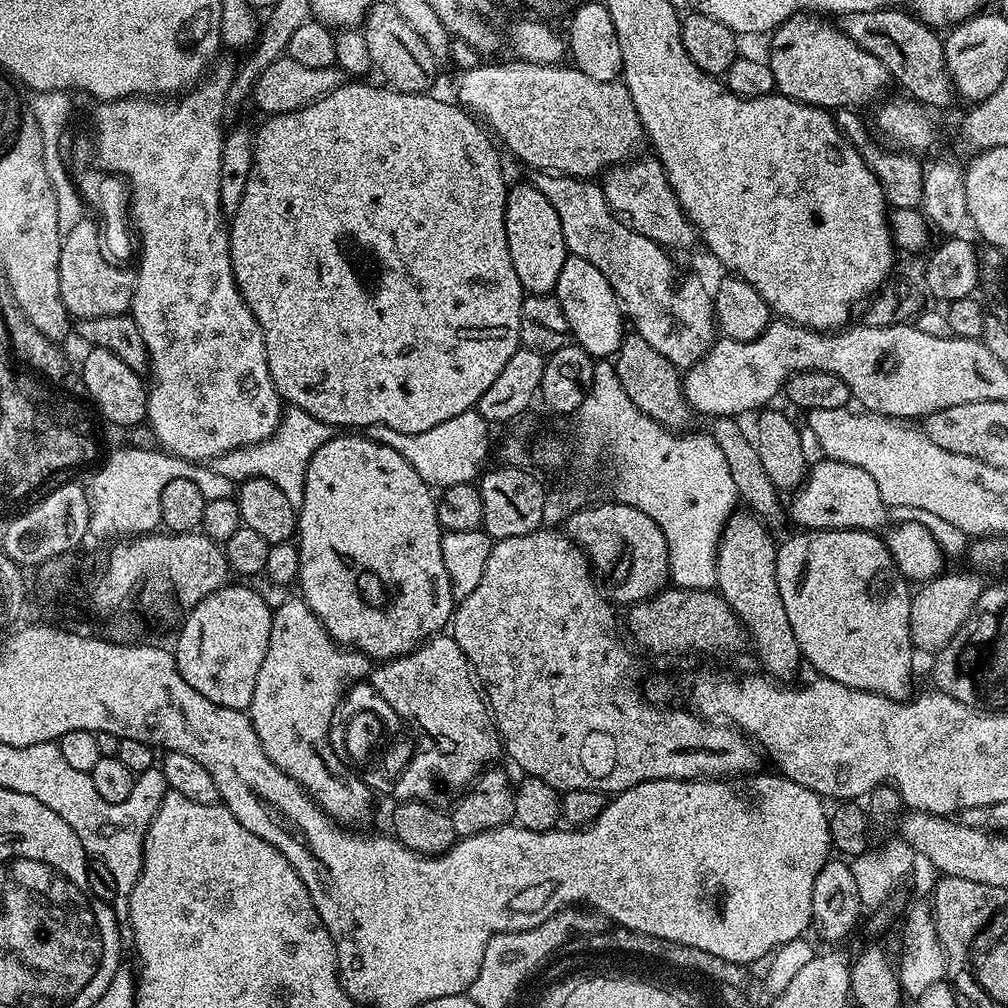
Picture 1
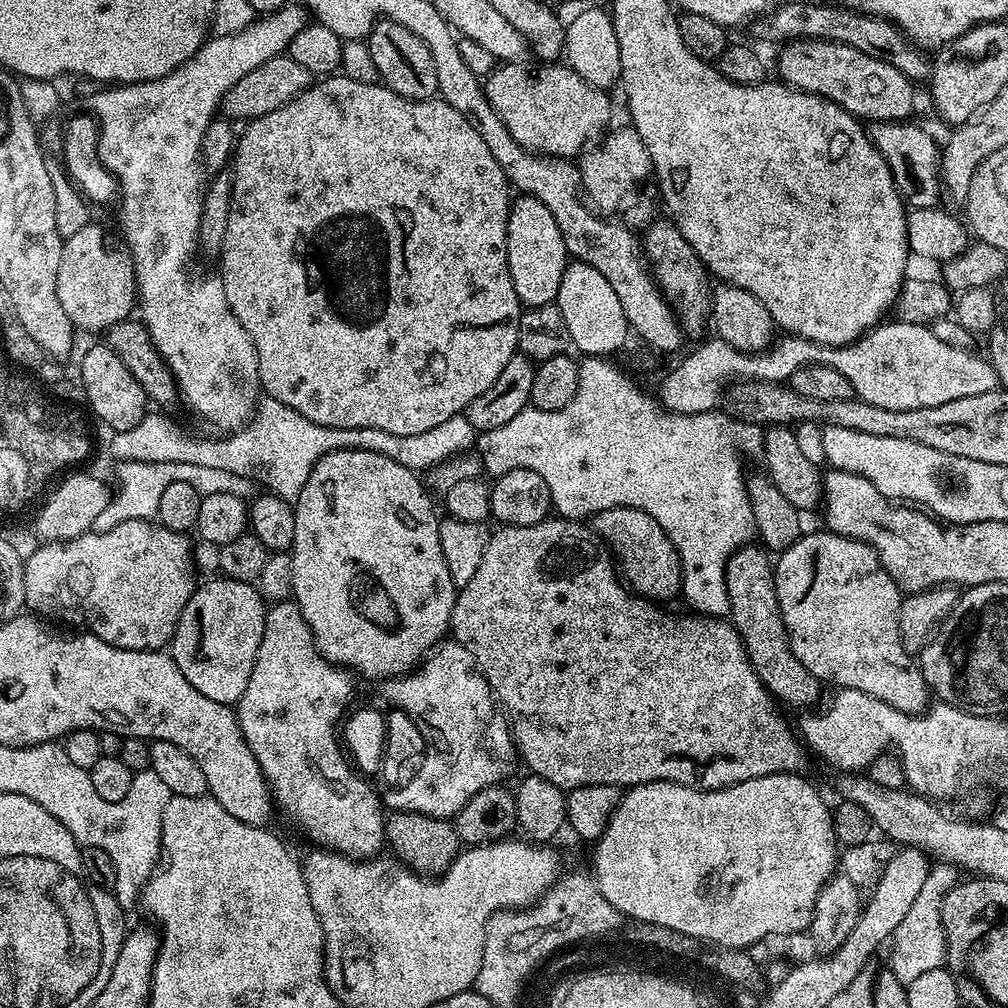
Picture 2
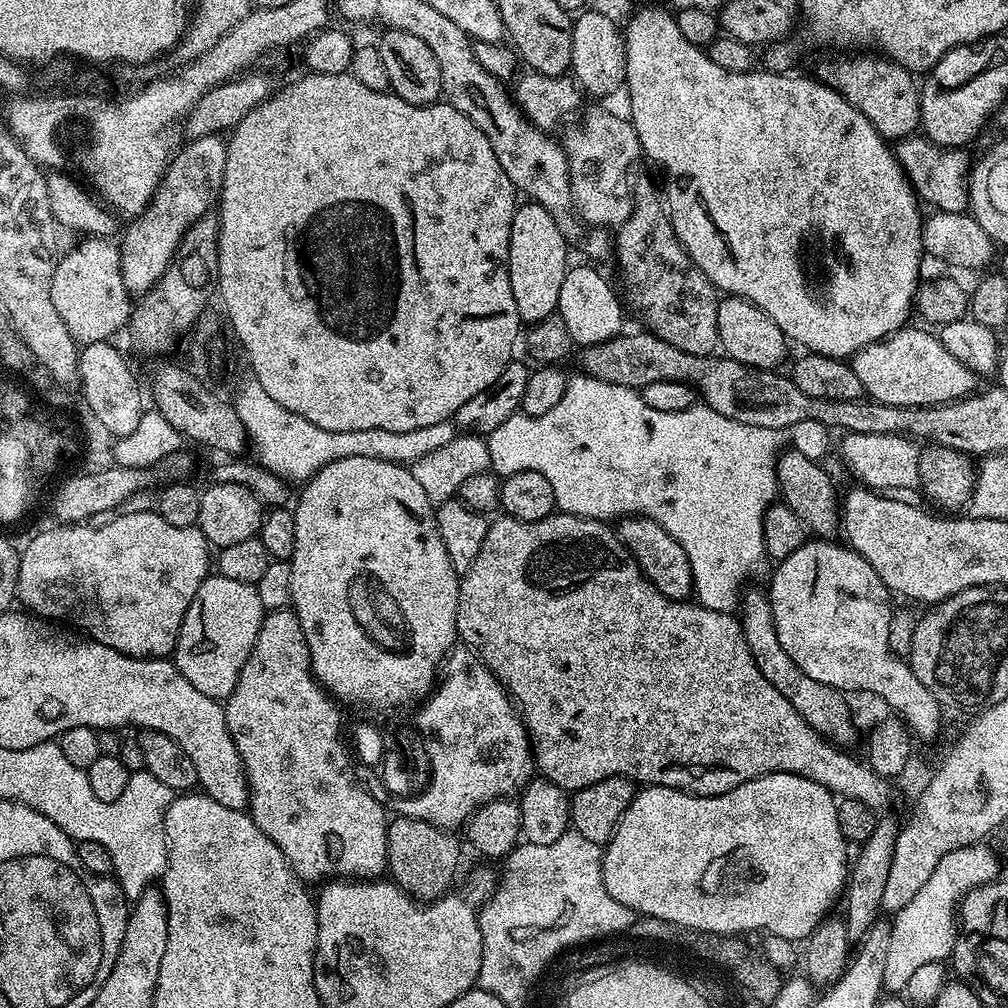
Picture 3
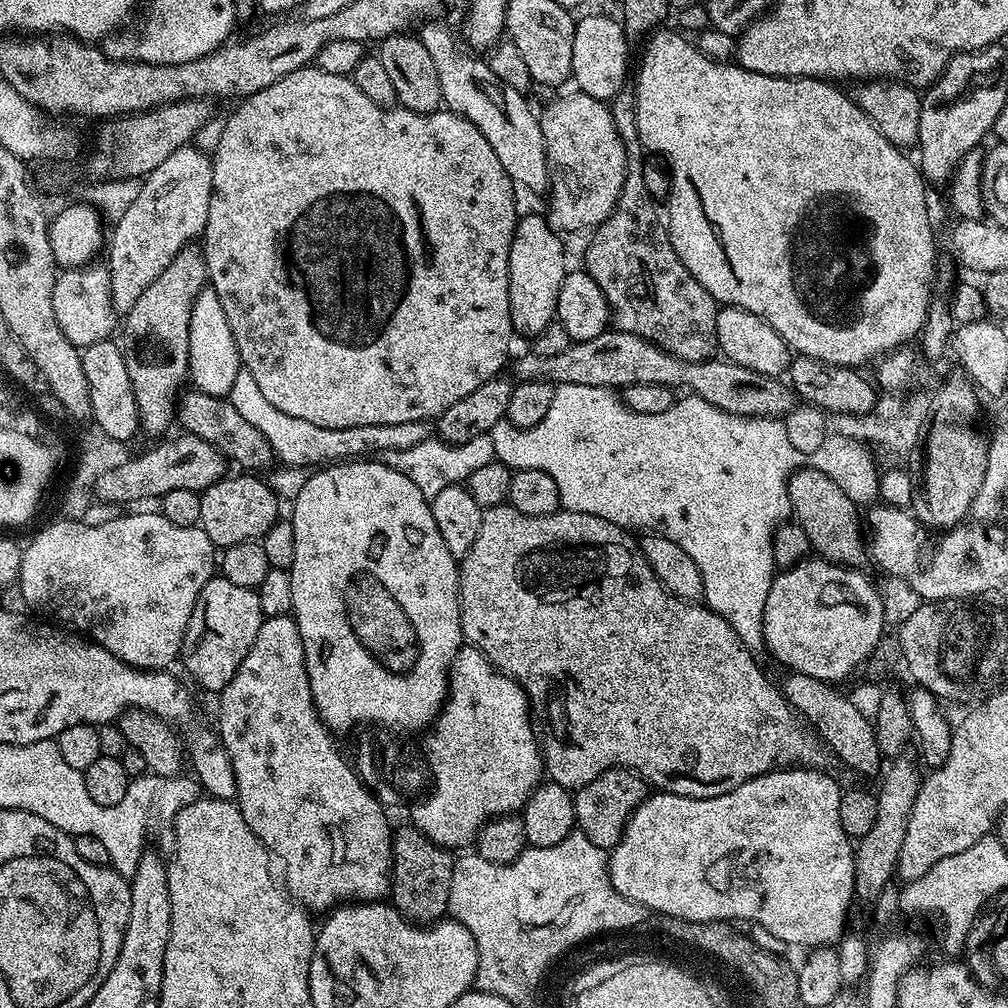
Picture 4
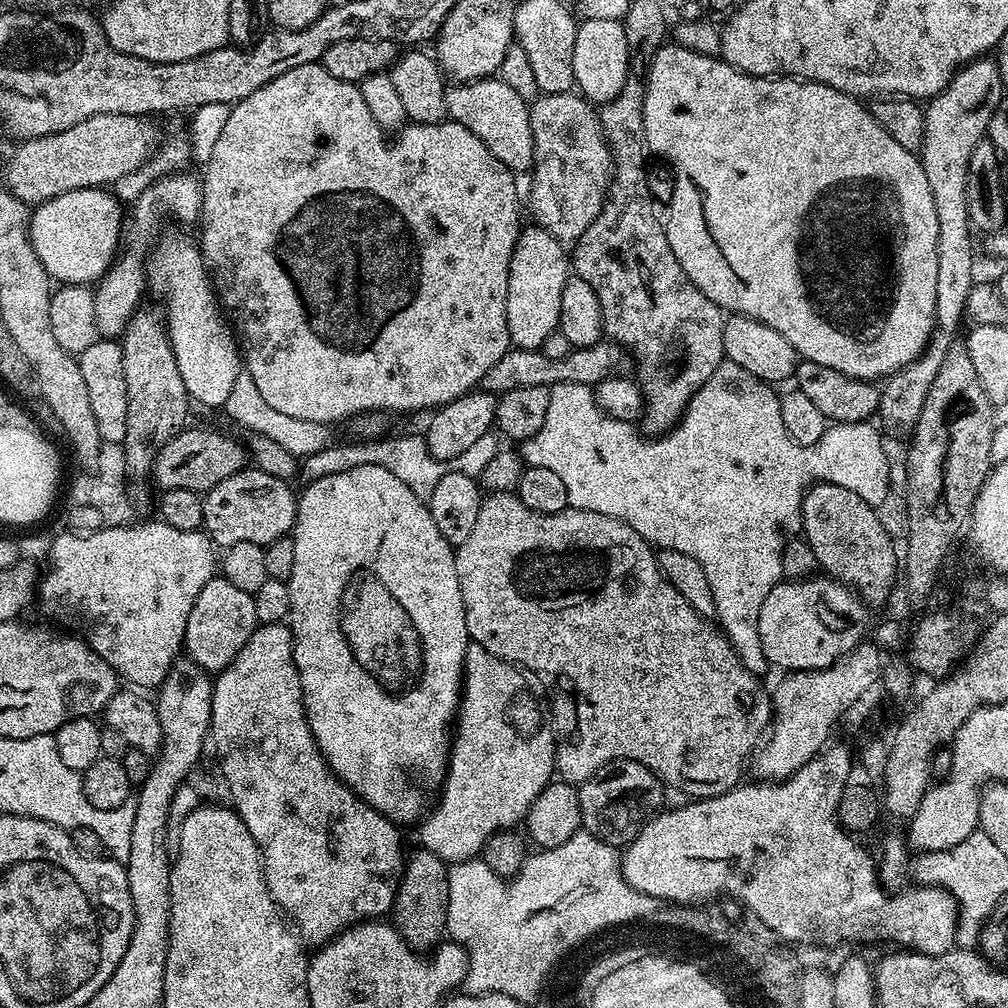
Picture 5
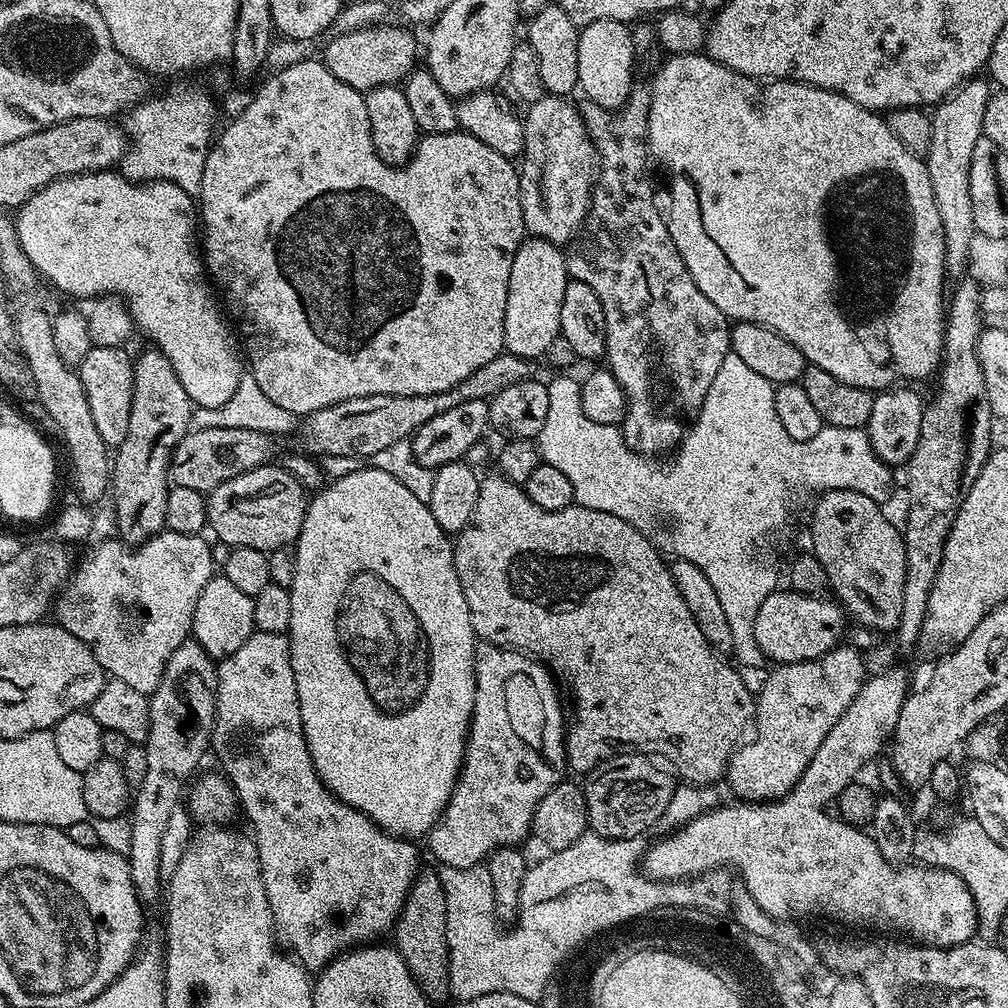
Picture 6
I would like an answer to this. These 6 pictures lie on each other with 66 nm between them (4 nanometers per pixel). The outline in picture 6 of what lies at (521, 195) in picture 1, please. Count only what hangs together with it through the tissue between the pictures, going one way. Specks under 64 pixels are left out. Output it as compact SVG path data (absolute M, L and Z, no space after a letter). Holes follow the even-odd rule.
M528 236L520 243L514 254L514 266L510 266L506 298L504 346L510 354L535 361L536 356L543 357L547 353L550 342L560 335L562 297L566 294L569 279L561 245L537 236Z

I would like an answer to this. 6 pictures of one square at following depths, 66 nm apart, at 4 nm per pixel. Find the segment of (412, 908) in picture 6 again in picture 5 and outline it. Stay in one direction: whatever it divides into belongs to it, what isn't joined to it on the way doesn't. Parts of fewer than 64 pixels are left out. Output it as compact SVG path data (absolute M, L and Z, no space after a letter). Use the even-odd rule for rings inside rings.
M417 847L417 852L413 856L411 853L404 861L404 873L396 891L396 901L392 903L391 923L411 948L421 954L427 953L435 949L445 935L449 902L448 865L442 858L438 858L438 854L430 854L430 850Z

